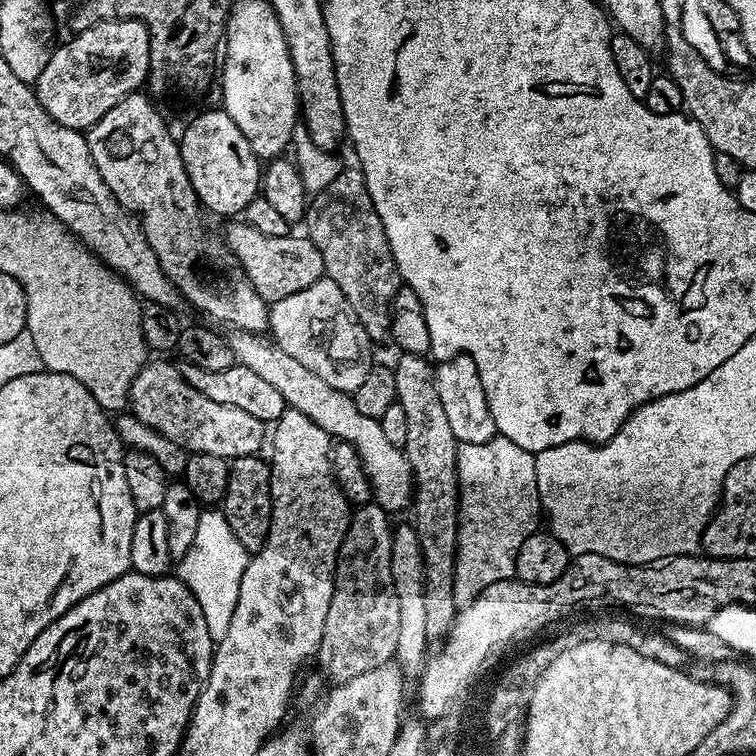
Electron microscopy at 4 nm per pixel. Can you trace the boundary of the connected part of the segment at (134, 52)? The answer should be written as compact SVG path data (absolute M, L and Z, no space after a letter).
M103 20L93 28L75 33L69 44L56 46L52 57L34 83L38 102L64 128L87 130L95 126L106 110L114 110L122 98L143 89L150 76L150 38L146 26L137 20Z

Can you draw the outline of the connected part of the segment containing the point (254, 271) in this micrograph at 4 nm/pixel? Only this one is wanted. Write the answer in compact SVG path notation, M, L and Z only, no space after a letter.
M243 222L229 224L232 225L228 228L228 236L226 235L228 249L234 258L238 258L254 290L270 306L282 298L290 298L290 294L298 294L298 290L306 290L306 286L314 286L314 282L324 276L322 254L307 235L270 236Z

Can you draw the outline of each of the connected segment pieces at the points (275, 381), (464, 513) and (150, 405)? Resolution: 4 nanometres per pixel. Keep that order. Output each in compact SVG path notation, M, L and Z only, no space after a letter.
M241 331L228 336L228 344L236 363L246 366L246 370L254 370L266 382L271 382L282 394L285 405L294 410L302 410L310 422L318 422L322 430L331 436L333 441L353 444L358 450L358 458L366 470L366 478L372 484L372 495L375 503L380 504L389 514L396 514L409 507L412 502L414 485L410 462L404 457L404 449L390 446L386 434L382 431L380 421L366 418L366 414L354 406L351 395L334 390L334 386L318 378L314 370L306 370L298 358L290 358L286 350L282 350L267 335Z
M497 434L490 442L460 444L458 450L458 478L460 479L460 549L454 570L454 598L457 605L469 604L486 586L510 580L516 574L518 549L526 538L541 527L542 509L538 498L538 478L534 474L533 453L522 450L518 442Z
M156 358L156 361L145 363L128 391L128 402L131 415L137 416L146 426L158 430L166 438L178 442L180 448L188 449L189 453L218 455L229 462L237 456L254 456L261 451L260 447L266 444L265 421L254 418L254 414L246 414L246 410L238 410L234 406L222 406L222 402L210 402L206 394L198 394L190 382L180 372L179 367L174 363L167 364L167 359Z

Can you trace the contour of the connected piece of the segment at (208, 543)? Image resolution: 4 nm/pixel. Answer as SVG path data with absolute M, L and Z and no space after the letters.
M204 510L198 518L198 531L194 533L194 546L186 550L186 554L178 561L178 578L194 594L198 606L202 606L202 618L206 618L206 630L210 630L210 638L219 642L226 638L226 630L230 630L230 617L234 615L234 605L238 603L238 586L242 582L242 574L246 574L246 566L250 554L234 538L234 530L230 530L230 522L226 522L223 511Z

